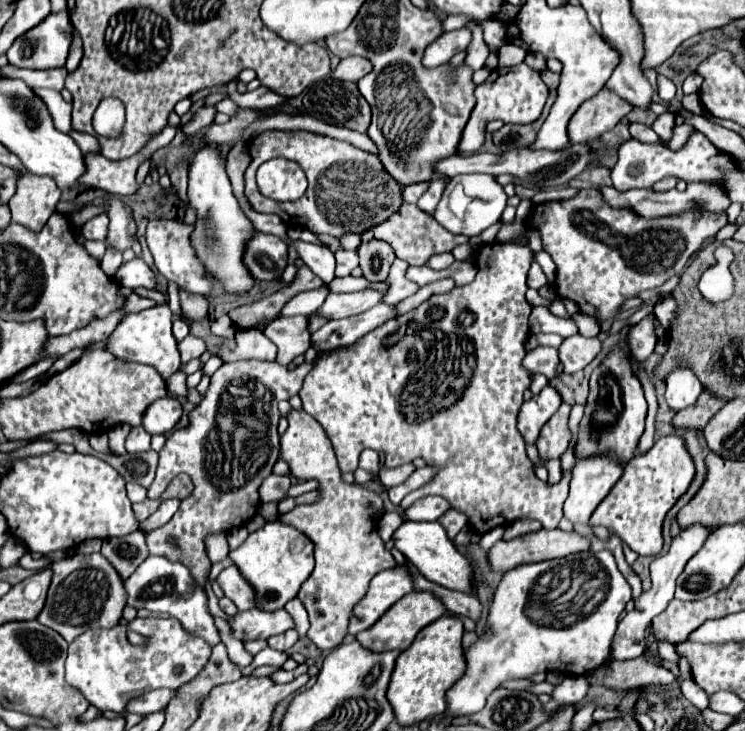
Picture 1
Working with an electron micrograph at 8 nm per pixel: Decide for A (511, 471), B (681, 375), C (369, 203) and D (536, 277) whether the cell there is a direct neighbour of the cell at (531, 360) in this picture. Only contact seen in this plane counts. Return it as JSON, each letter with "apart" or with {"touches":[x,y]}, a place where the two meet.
{"A":{"touches":[525,366]},"B":"apart","C":"apart","D":"apart"}

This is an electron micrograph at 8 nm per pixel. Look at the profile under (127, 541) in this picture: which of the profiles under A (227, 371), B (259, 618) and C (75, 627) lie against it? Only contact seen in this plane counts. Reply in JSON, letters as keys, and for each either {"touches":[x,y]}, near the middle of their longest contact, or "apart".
{"A":{"touches":[147,545]},"B":"apart","C":{"touches":[112,566]}}

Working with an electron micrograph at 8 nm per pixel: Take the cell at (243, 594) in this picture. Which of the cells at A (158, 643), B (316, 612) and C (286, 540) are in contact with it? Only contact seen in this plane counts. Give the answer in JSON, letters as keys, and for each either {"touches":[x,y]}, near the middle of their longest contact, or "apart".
{"A":"apart","B":"apart","C":{"touches":[248,582]}}

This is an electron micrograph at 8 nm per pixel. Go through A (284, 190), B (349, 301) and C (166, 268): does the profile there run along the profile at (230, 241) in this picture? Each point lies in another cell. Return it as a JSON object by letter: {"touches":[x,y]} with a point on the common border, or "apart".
{"A":"apart","B":"apart","C":{"touches":[196,255]}}

